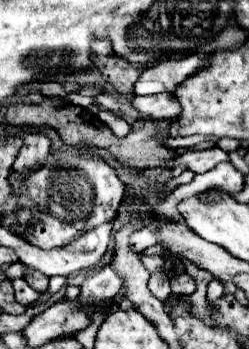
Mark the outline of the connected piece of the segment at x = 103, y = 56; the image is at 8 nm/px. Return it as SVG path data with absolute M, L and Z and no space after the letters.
M94 41L92 43L92 59L96 63L96 67L100 69L100 73L104 75L104 79L108 83L114 85L116 91L124 93L124 95L132 95L132 85L138 79L138 75L142 73L142 69L146 69L148 65L156 65L154 63L146 63L146 65L138 65L138 63L128 63L120 57L116 57L112 53L110 41Z

